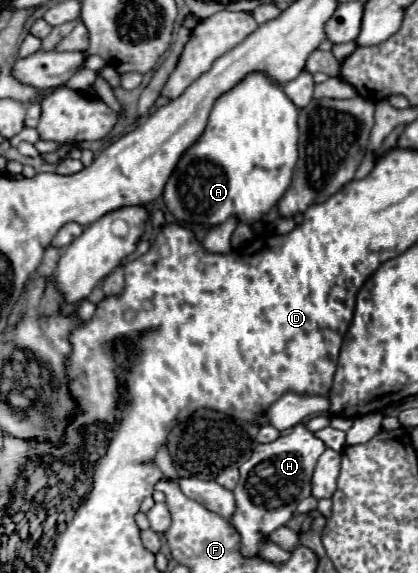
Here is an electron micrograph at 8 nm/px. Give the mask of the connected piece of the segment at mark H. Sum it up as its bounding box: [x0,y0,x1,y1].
[232,422,324,556]

